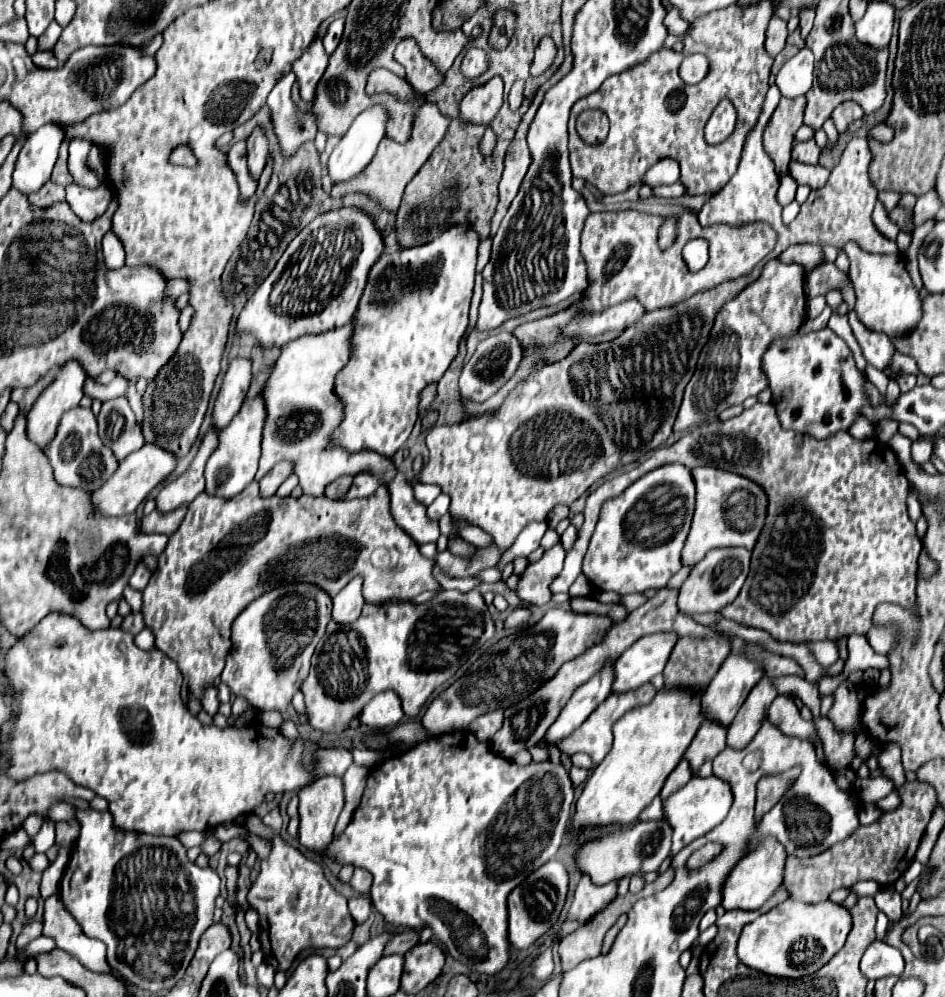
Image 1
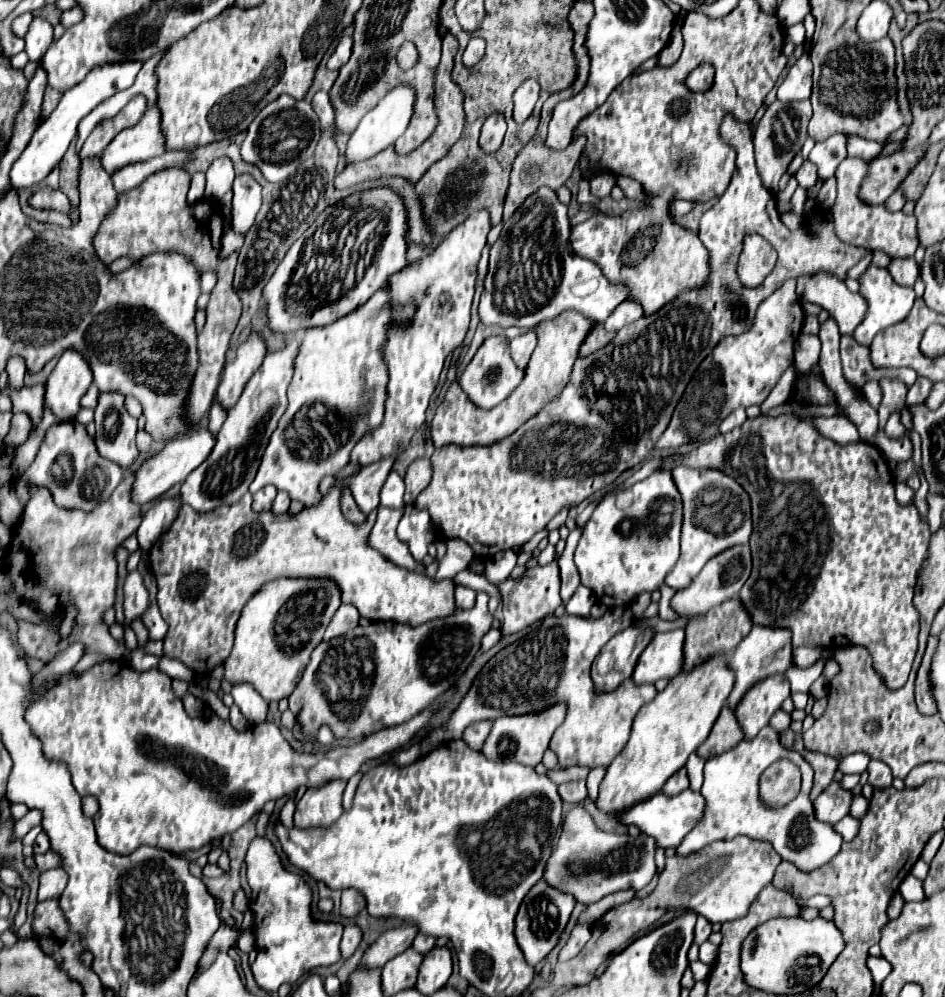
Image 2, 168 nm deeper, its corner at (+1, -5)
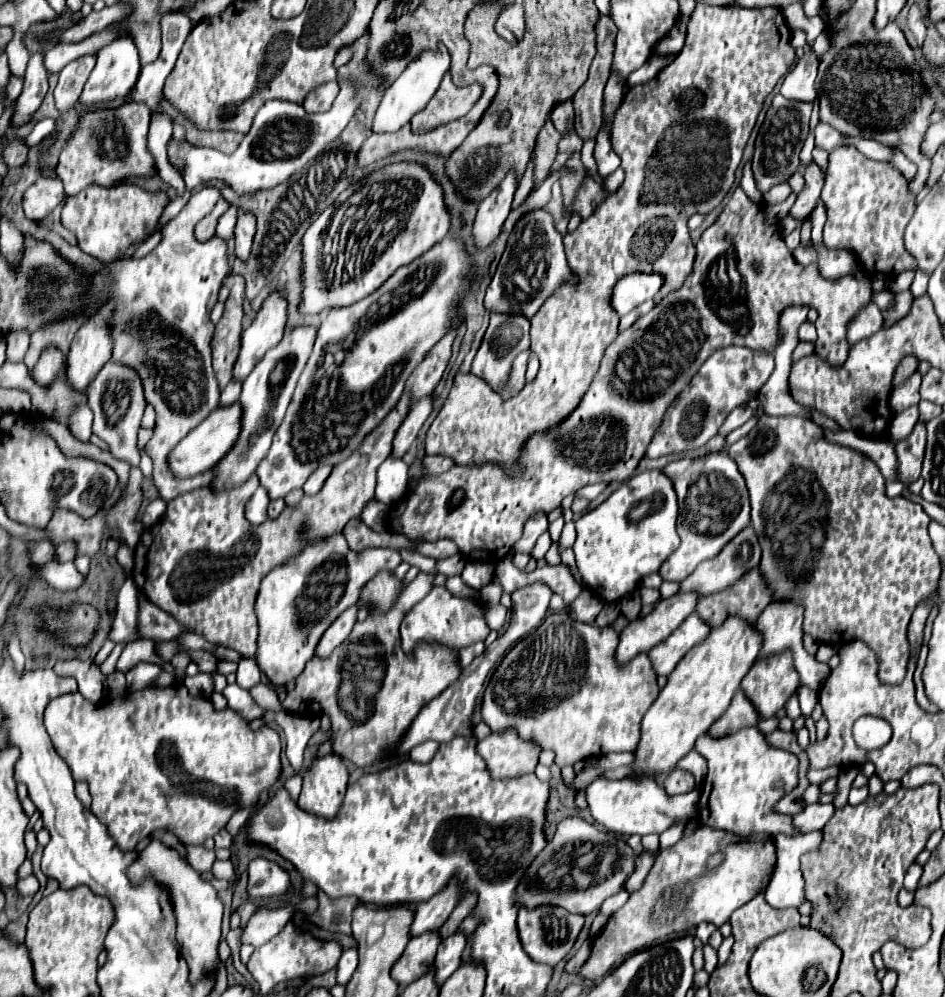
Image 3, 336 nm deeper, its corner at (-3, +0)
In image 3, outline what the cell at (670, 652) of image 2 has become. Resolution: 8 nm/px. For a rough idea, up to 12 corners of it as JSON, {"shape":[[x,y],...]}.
{"shape":[[692,613],[668,639],[650,651],[656,675],[678,661],[710,633]]}

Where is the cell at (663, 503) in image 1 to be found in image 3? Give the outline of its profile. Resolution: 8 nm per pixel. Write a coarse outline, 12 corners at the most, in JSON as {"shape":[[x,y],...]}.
{"shape":[[662,471],[576,519],[576,565],[606,603],[680,545]]}

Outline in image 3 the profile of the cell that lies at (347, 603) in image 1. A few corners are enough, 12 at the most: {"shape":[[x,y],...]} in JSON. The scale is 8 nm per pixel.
{"shape":[[350,607],[328,627],[318,641],[318,659],[348,639],[356,623],[356,607]]}

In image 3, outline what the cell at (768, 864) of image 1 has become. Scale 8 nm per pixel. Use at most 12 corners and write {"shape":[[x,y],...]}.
{"shape":[[696,825],[658,855],[594,939],[580,977],[702,921],[768,883],[774,839]]}

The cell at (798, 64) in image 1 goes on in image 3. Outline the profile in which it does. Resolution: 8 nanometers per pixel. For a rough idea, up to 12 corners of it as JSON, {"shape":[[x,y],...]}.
{"shape":[[804,53],[786,75],[780,95],[816,99],[818,61]]}

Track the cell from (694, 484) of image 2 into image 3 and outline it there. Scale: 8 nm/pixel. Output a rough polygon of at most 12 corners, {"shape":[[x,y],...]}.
{"shape":[[726,451],[662,469],[678,495],[684,581],[750,525],[748,489]]}

